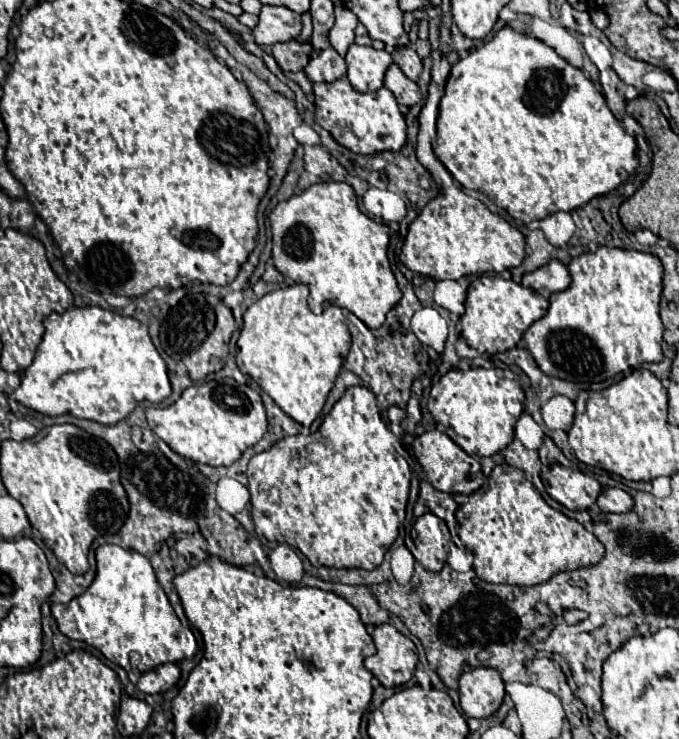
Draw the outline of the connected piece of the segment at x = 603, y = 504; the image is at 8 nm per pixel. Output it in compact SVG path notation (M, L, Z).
M606 488L602 490L602 494L598 496L596 504L604 510L604 512L614 512L614 514L622 514L634 508L634 500L628 492L620 490L620 488Z

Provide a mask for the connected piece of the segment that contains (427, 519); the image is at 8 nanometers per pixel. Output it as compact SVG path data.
M427 512L416 520L404 543L415 560L426 570L440 572L447 560L445 544L450 540L446 523L433 513Z

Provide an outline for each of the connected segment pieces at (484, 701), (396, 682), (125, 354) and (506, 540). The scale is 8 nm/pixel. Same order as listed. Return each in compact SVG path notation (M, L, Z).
M478 666L460 676L460 706L470 718L492 716L506 696L498 670Z
M392 624L376 626L372 632L376 642L376 654L364 660L364 666L384 684L396 688L406 684L416 670L416 644L400 634Z
M82 306L68 308L64 314L50 314L44 320L44 338L36 350L32 366L26 370L20 388L14 392L14 398L46 416L72 414L76 418L94 420L100 424L116 424L126 418L142 400L162 402L170 396L170 380L164 358L154 348L148 326L130 316L120 316L112 310L100 306Z
M498 464L492 470L484 488L472 492L468 502L456 510L456 520L460 524L458 534L462 544L474 554L474 572L478 570L476 576L484 582L536 586L548 582L558 572L588 568L604 558L604 544L582 524L550 508L546 500L536 492L534 484L524 476L524 472L510 464Z

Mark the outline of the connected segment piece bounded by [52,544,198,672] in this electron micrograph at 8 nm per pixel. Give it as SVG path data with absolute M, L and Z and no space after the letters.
M104 544L96 550L96 562L96 578L84 594L72 598L68 604L52 604L52 616L64 636L98 648L126 672L132 668L148 672L160 664L180 662L196 654L198 644L192 630L178 620L146 556Z

